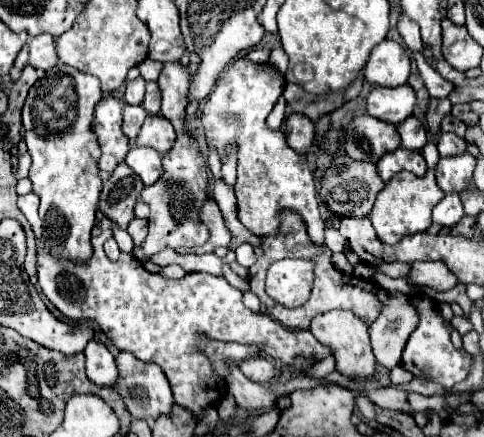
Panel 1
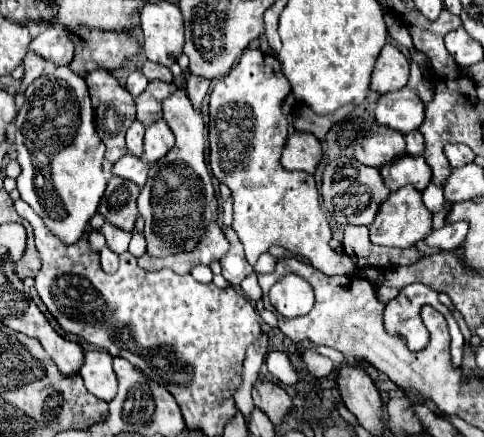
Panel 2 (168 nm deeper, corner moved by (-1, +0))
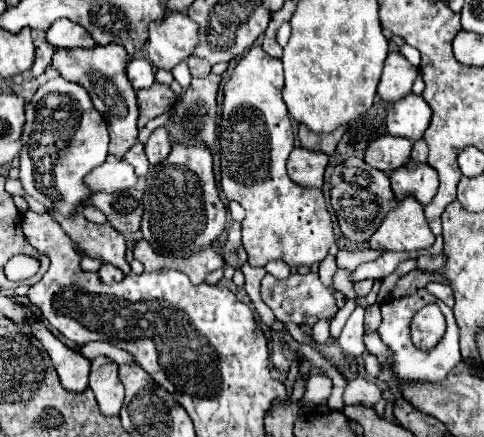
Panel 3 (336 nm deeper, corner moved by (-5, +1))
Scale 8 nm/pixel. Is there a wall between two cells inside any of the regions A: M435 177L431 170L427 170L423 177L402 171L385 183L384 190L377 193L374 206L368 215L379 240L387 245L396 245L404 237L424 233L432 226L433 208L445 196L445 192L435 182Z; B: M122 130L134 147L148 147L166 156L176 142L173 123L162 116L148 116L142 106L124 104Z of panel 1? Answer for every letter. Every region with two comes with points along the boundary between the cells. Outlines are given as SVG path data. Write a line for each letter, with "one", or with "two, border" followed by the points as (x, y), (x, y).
A: one
B: two, border (148, 116), (138, 129), (132, 144)

